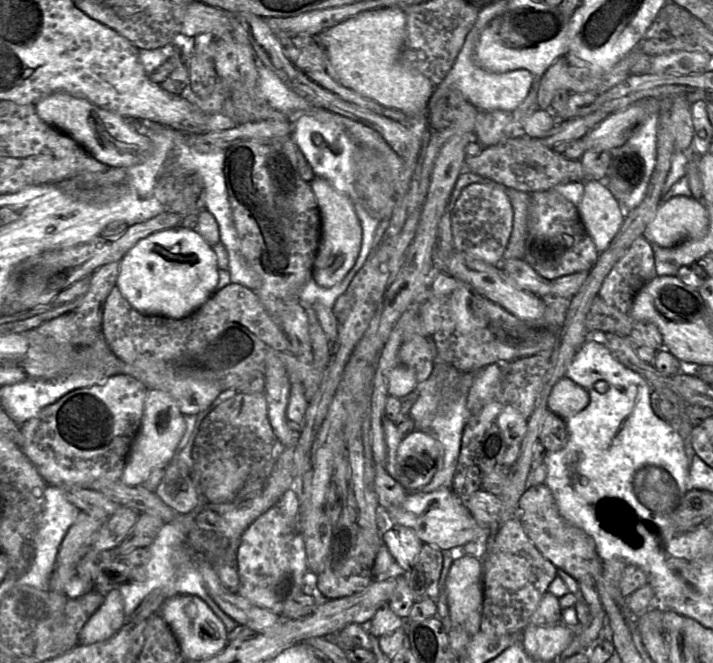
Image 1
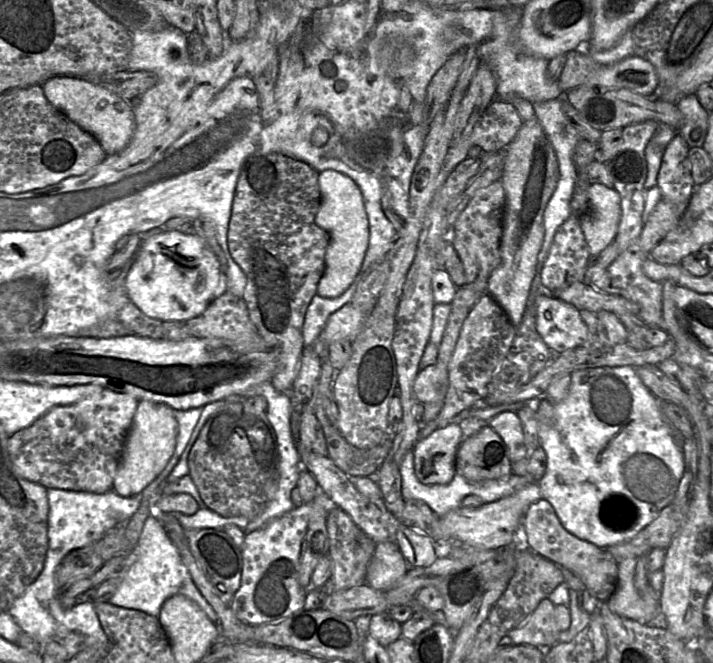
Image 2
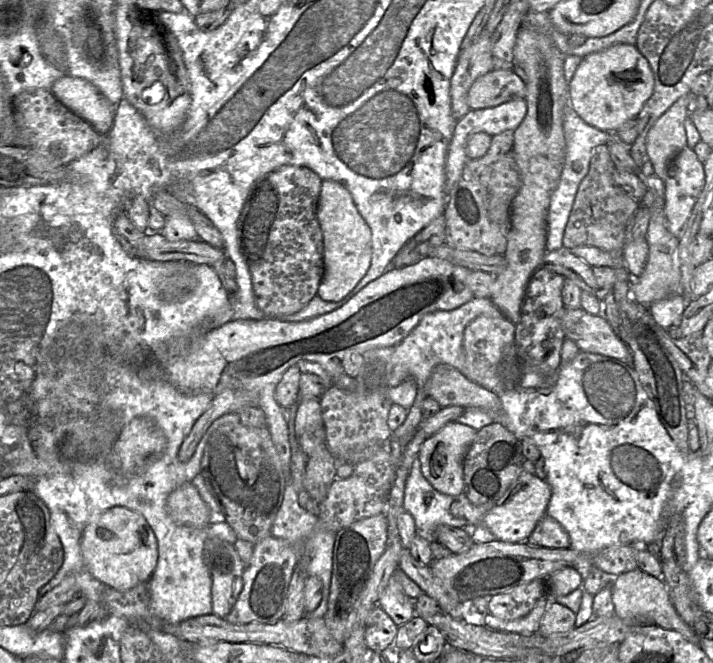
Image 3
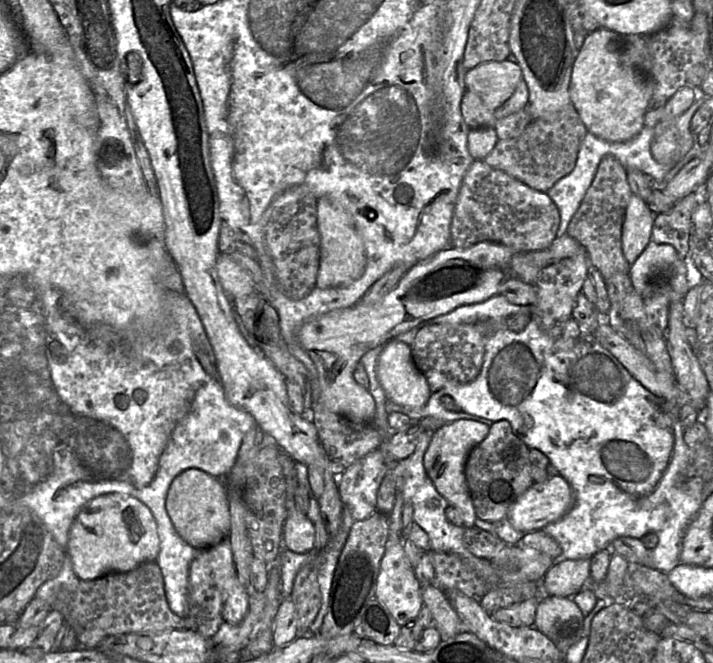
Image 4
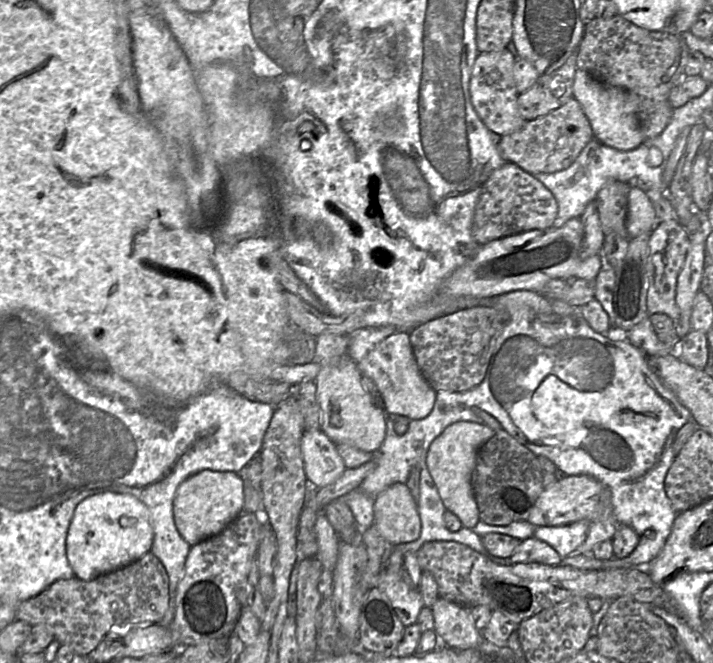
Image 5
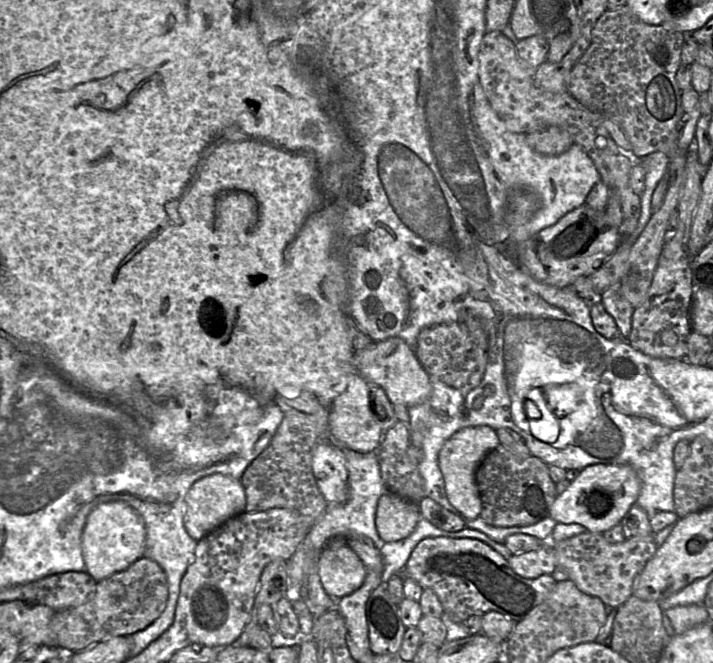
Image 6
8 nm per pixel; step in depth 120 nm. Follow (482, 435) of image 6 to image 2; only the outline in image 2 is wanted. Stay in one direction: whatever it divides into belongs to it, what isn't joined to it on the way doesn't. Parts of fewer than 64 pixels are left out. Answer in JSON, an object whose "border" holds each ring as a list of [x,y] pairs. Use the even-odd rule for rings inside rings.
{"border":[[[449,424],[417,441],[412,449],[414,471],[425,485],[450,483],[457,473],[456,457],[464,441],[459,424]]]}

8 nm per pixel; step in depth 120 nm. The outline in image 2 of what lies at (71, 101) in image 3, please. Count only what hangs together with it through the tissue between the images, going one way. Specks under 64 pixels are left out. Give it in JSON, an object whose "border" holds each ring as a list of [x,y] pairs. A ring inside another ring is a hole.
{"border":[[[53,77],[42,84],[42,90],[55,108],[97,139],[106,155],[120,152],[130,142],[135,130],[135,117],[127,100],[78,77]]]}

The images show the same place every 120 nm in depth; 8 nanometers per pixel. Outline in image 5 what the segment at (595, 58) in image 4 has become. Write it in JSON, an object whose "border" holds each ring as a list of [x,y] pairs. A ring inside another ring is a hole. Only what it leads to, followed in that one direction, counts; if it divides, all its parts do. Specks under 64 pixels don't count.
{"border":[[[577,69],[572,98],[581,105],[591,124],[594,137],[601,143],[628,151],[639,147],[646,140],[638,120],[639,97],[636,94],[608,86],[587,71]]]}

